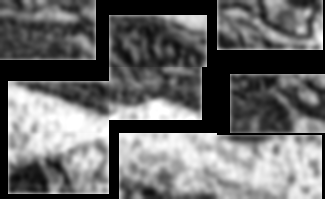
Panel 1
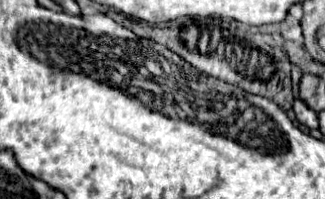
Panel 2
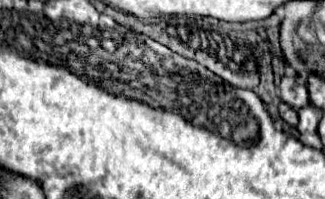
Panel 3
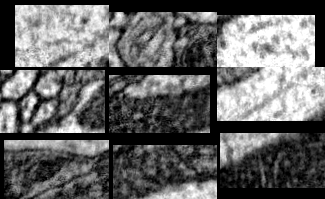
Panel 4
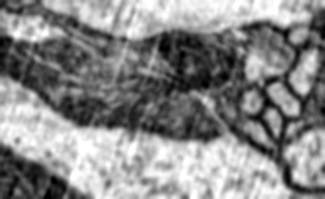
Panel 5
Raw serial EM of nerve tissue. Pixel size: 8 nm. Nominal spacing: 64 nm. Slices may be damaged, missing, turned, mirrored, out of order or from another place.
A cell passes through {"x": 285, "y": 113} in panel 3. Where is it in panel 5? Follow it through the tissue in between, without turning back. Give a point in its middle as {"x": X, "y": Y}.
{"x": 253, "y": 129}

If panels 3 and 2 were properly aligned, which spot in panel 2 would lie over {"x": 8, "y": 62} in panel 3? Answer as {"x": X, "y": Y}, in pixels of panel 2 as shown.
{"x": 31, "y": 70}

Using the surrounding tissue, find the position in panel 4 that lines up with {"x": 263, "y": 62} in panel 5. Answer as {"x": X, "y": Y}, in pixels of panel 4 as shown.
{"x": 157, "y": 55}

